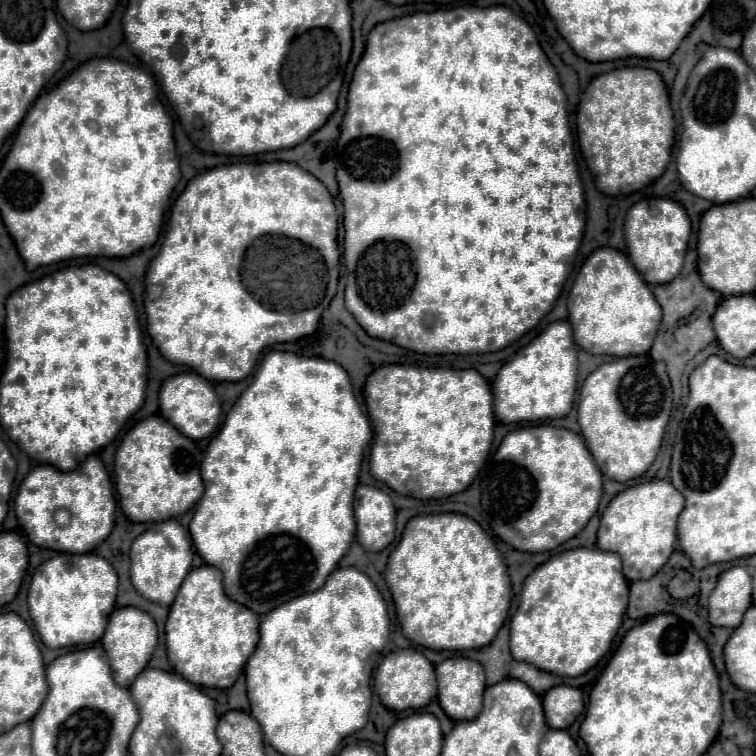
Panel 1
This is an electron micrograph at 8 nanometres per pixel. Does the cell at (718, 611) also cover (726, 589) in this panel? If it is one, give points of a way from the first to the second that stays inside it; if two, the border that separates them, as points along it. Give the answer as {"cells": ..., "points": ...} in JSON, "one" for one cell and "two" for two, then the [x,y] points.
{"cells":"one","points":[[714,611],[719,589]]}

